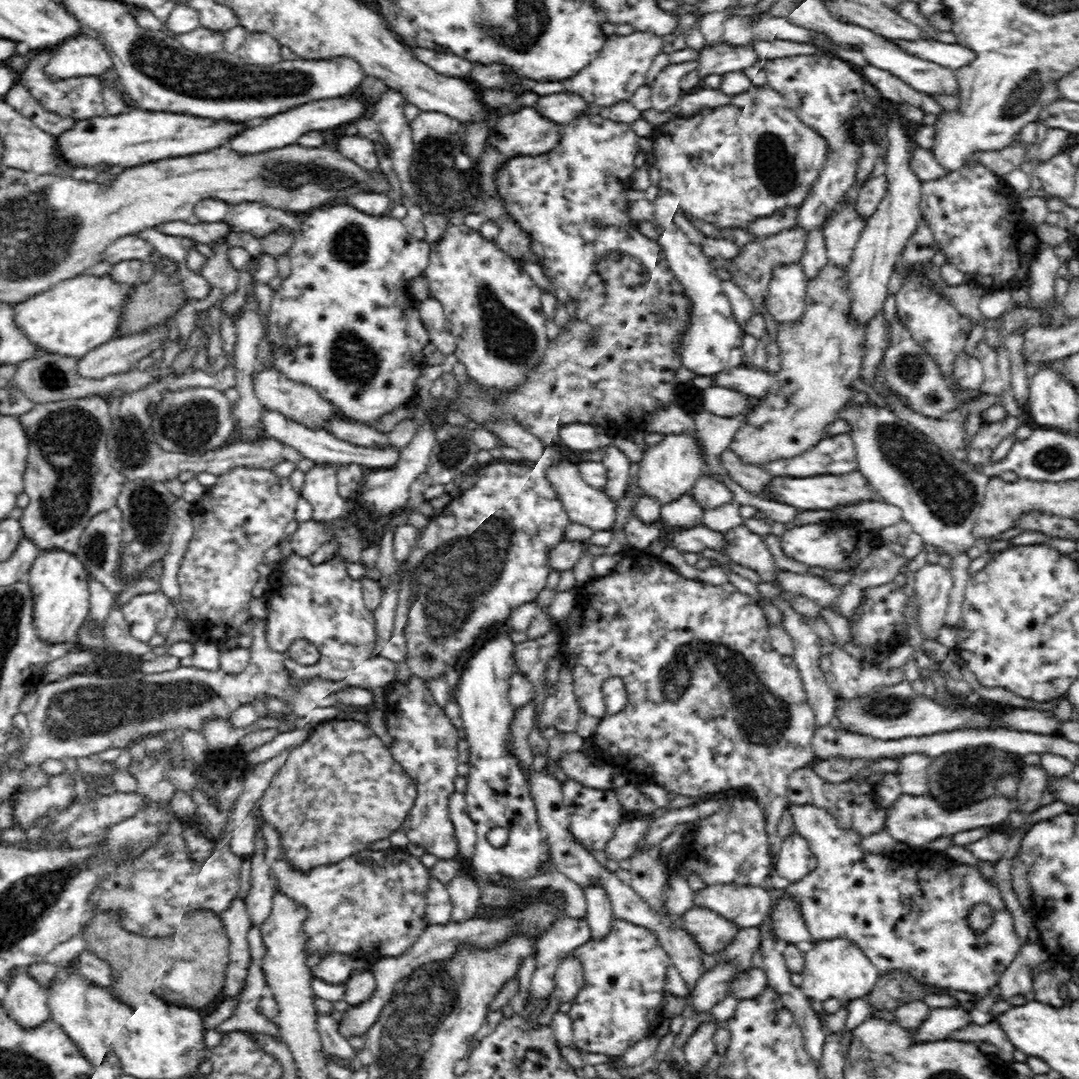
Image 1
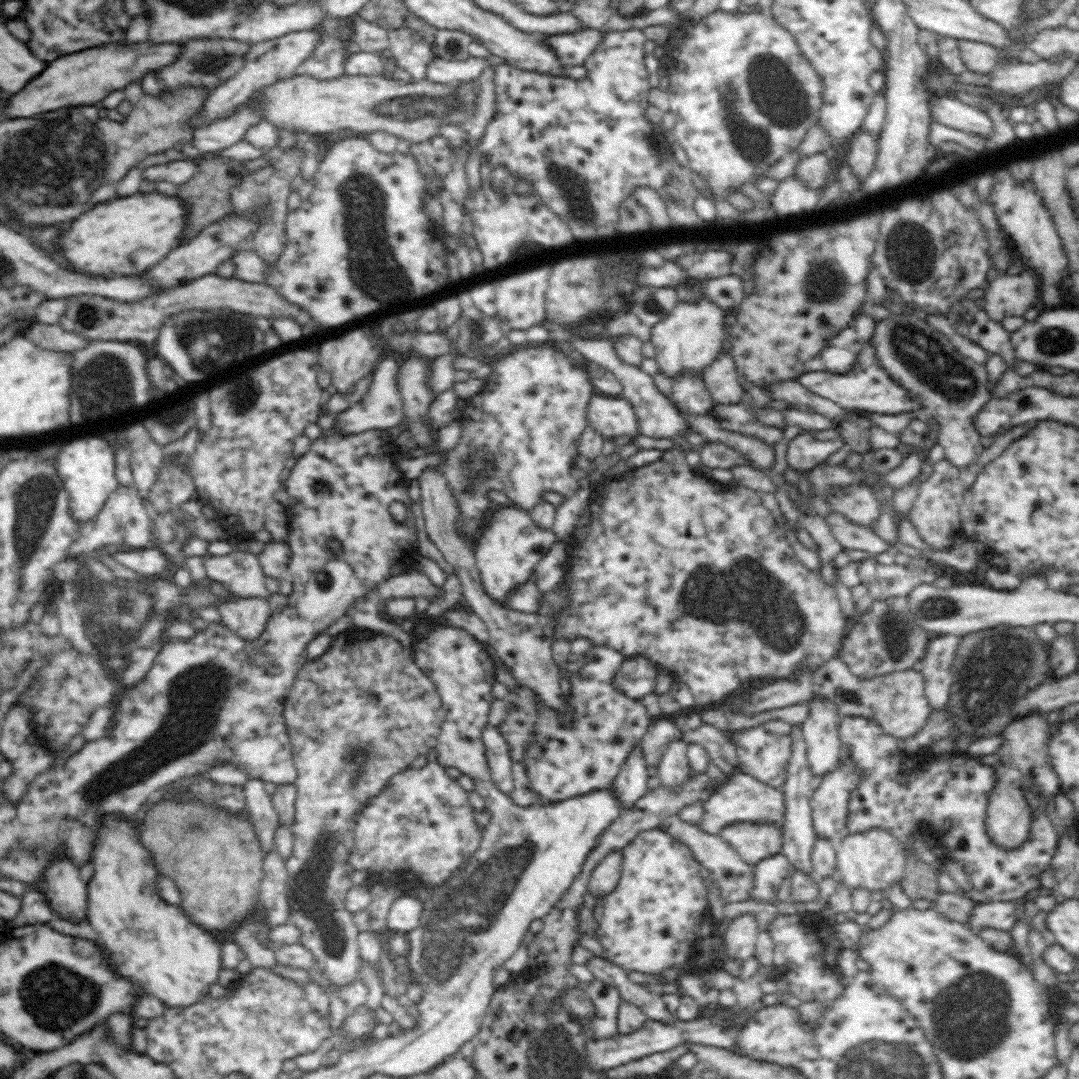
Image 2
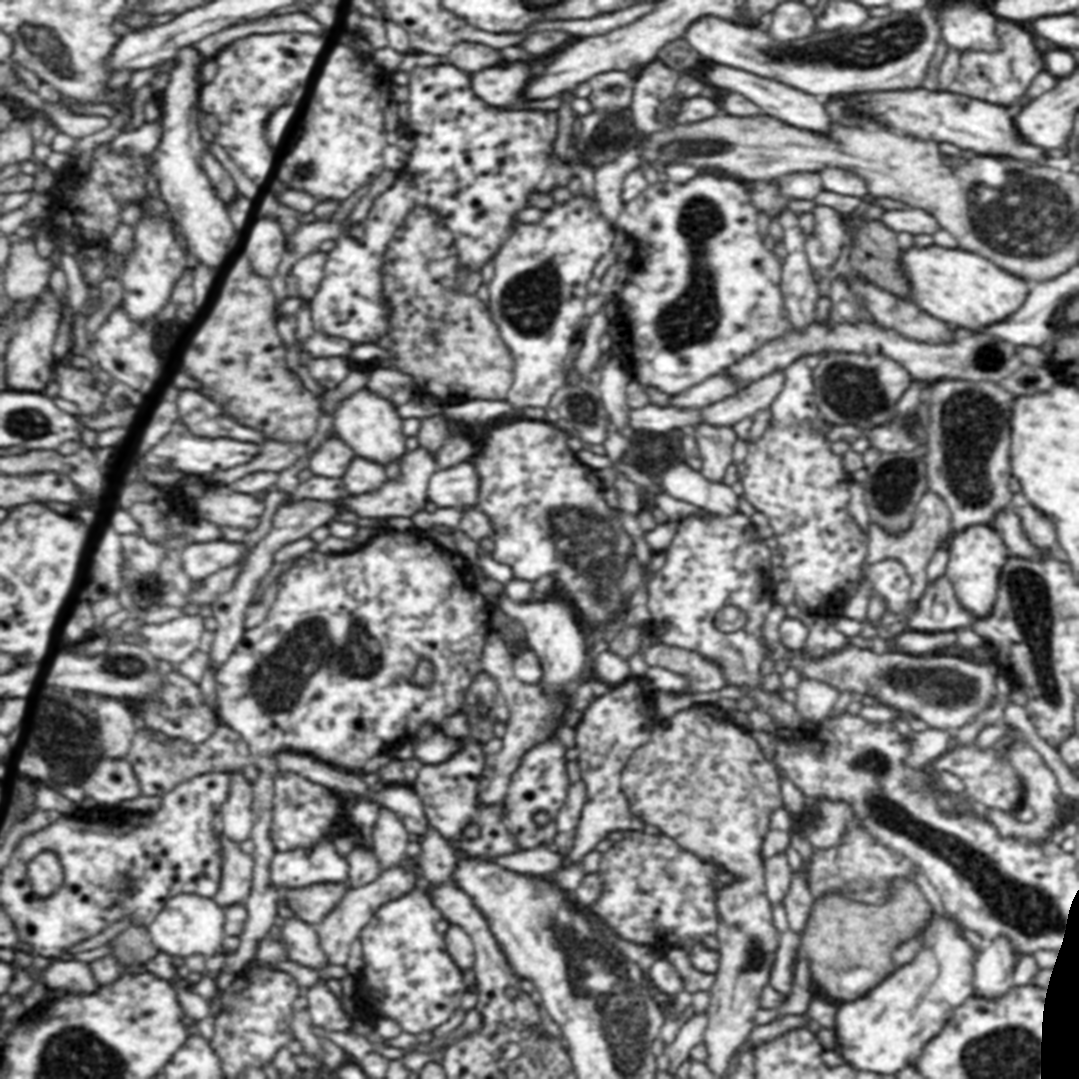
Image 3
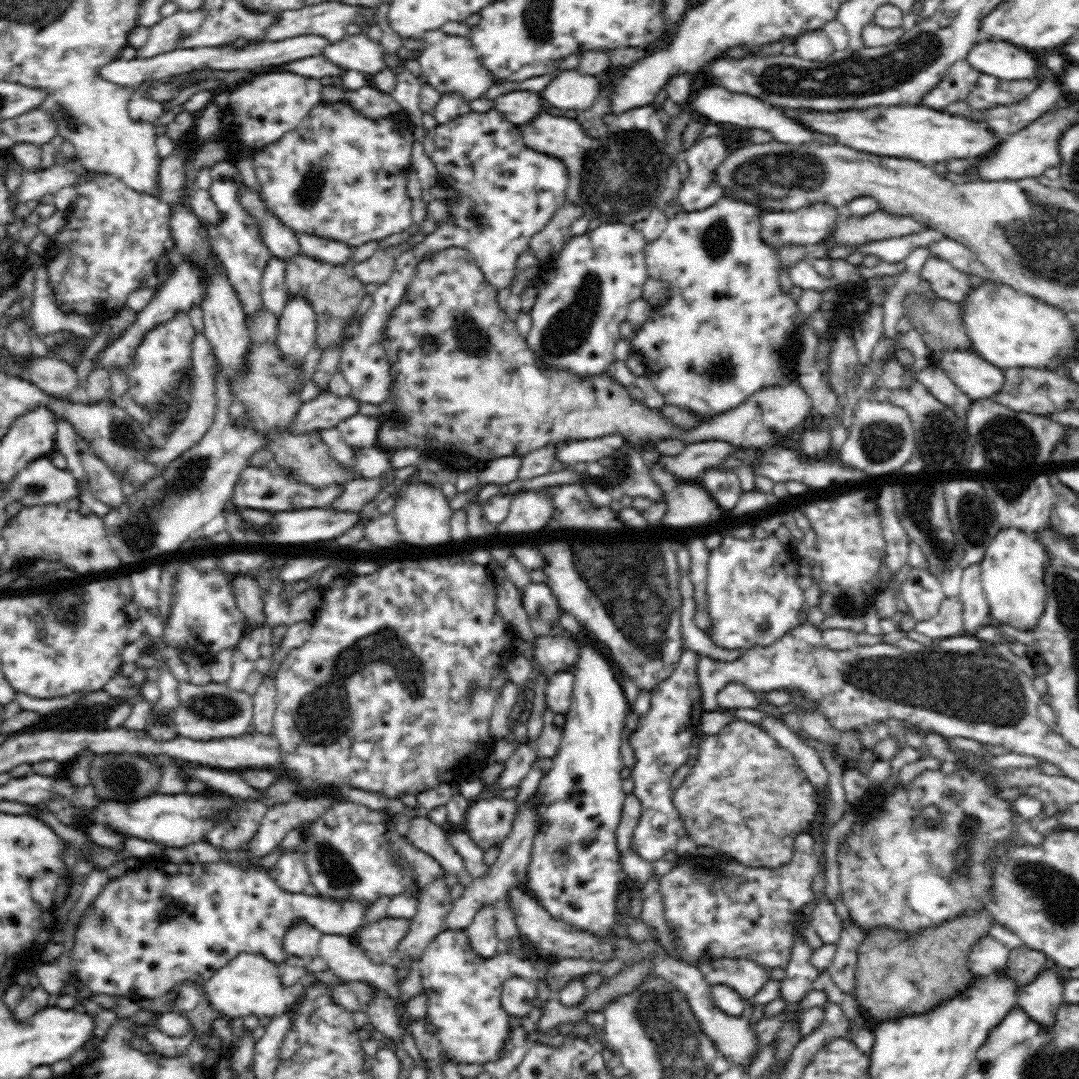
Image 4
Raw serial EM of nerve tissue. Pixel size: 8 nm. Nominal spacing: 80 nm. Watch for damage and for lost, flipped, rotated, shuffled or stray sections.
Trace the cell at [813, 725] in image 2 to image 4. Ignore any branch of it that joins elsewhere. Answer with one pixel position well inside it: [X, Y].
[291, 875]

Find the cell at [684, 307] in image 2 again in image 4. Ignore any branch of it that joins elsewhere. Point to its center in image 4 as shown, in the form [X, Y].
[422, 517]

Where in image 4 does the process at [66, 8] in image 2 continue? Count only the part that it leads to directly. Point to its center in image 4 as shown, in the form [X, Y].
[988, 91]

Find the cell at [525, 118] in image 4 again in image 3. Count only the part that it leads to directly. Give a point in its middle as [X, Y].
[471, 57]

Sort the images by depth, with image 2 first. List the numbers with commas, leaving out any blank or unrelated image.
2, 3, 1, 4

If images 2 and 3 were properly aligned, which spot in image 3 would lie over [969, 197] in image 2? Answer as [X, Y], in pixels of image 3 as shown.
[106, 289]

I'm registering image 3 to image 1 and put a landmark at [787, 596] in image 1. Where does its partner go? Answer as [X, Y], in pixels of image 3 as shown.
[253, 564]

